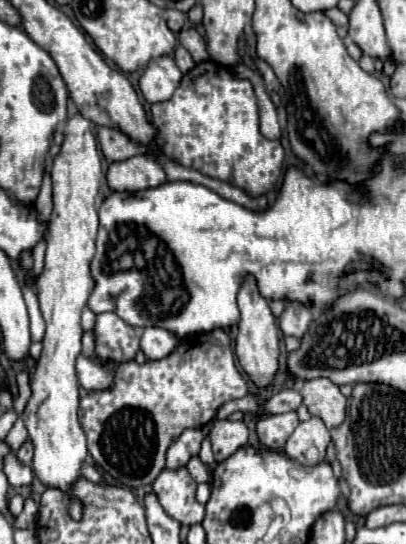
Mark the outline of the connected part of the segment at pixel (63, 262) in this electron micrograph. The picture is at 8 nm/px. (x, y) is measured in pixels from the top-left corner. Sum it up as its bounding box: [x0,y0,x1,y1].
[21,114,101,490]

